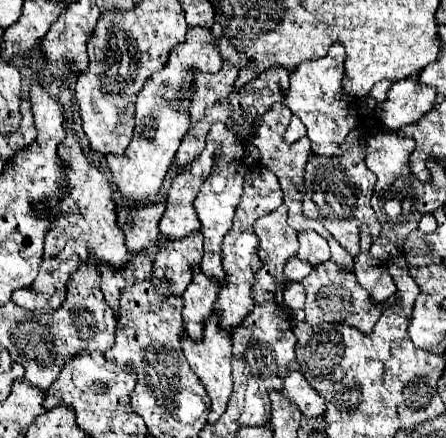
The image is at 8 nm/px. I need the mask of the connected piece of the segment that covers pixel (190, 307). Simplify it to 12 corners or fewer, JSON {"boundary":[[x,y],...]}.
{"boundary":[[197,269],[183,293],[183,321],[193,341],[221,291],[217,281]]}

